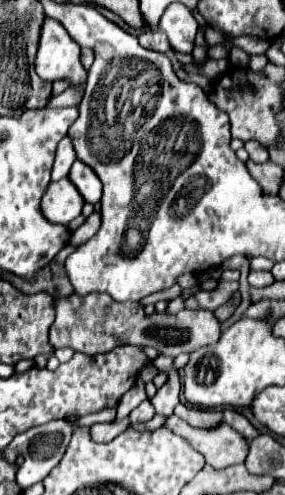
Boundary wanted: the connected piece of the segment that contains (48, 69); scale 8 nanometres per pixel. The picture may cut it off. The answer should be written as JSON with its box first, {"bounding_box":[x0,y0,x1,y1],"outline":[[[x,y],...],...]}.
{"bounding_box":[36,18,86,88],"outline":[[[48,18],[42,26],[36,70],[40,78],[50,82],[68,80],[72,88],[86,84],[86,70],[80,62],[80,46],[58,22],[54,22],[54,18]]]}

